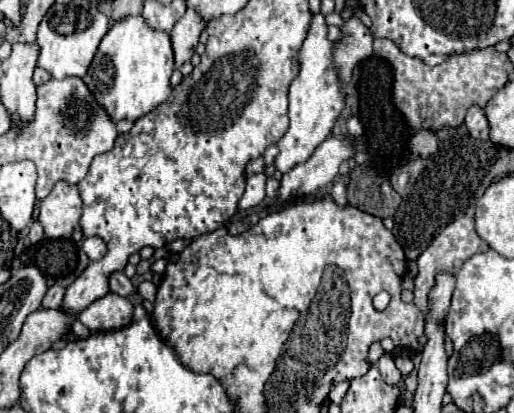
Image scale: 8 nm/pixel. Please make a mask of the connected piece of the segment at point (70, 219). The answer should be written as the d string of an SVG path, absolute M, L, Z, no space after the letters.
M55 183L53 191L39 205L39 221L45 229L45 235L51 239L71 237L75 225L81 219L83 201L77 185Z

